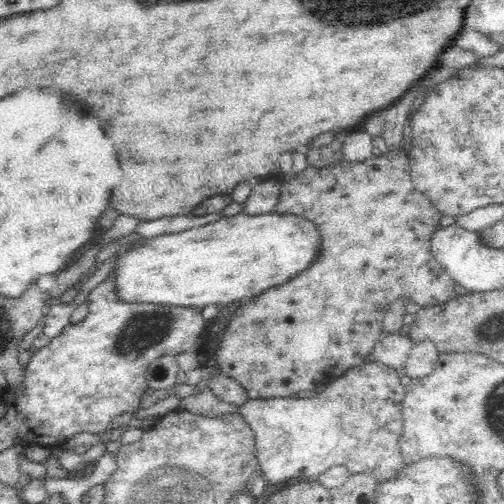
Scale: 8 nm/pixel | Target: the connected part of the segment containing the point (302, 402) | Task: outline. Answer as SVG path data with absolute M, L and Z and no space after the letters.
M380 362L364 363L360 366L349 368L343 375L338 376L326 383L323 387L316 390L316 394L311 398L256 398L248 399L243 405L239 406L239 415L251 426L255 438L255 455L258 461L260 474L266 484L284 483L289 478L297 480L314 480L319 474L326 472L329 468L336 465L344 465L348 467L351 474L366 473L372 475L377 482L386 482L394 476L400 474L403 466L403 456L399 447L399 438L403 431L403 400L407 387L400 383L400 377L393 368L388 368Z

